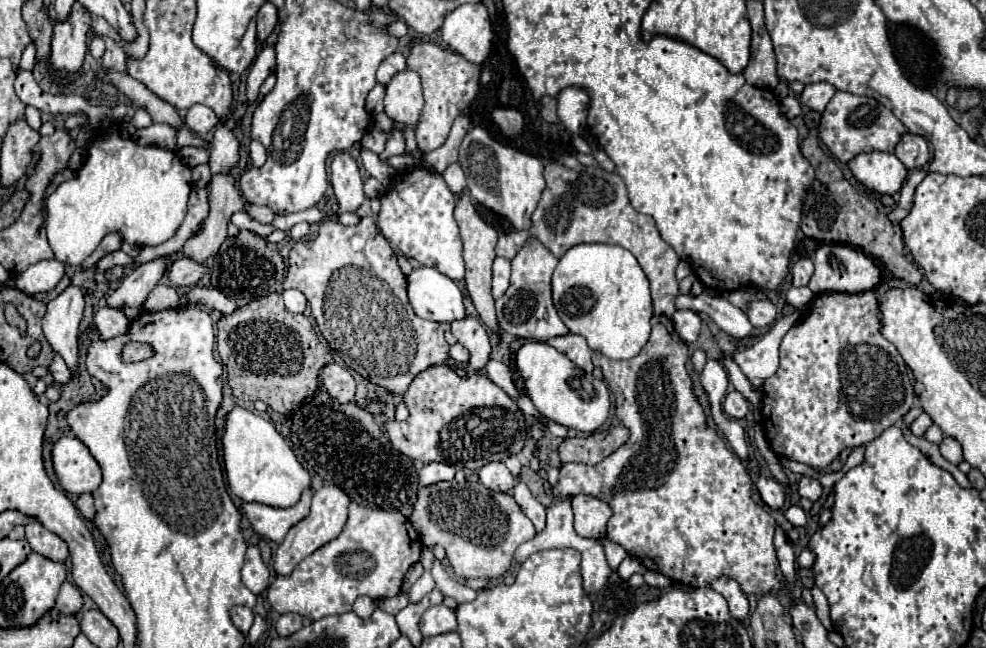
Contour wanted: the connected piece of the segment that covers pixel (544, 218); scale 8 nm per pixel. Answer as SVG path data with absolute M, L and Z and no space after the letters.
M556 162L546 164L544 178L546 188L542 192L538 208L532 214L532 228L502 234L496 244L496 254L504 258L514 258L514 254L526 244L528 236L538 238L546 248L550 248L556 258L560 258L568 248L582 242L618 244L630 250L646 272L654 300L654 314L672 318L672 314L676 312L674 300L678 296L678 280L674 276L674 270L680 258L674 248L662 240L654 218L648 214L640 214L630 206L626 184L622 182L622 178L616 172L606 172L602 168L570 170Z

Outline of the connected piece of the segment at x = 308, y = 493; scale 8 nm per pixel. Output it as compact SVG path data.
M312 488L304 490L300 500L290 508L272 508L260 502L244 502L242 510L256 534L266 536L268 540L280 544L286 532L290 530L290 526L306 518L306 514L310 512L310 498L312 498Z

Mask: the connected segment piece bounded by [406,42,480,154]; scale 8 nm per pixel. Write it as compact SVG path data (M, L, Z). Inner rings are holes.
M424 42L410 50L406 70L414 70L422 78L426 106L422 110L422 118L416 128L416 140L418 140L418 148L424 154L428 154L428 152L436 150L438 146L442 146L442 142L448 138L454 118L460 116L460 112L472 102L472 98L476 98L480 66L466 62L460 54L456 54L452 50L440 48L438 44L432 44L432 42Z

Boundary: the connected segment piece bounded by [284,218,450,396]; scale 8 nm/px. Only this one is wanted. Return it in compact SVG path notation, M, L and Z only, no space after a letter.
M362 218L356 226L324 220L316 240L298 242L290 250L284 288L296 288L308 298L312 316L322 336L346 366L394 396L404 394L412 378L428 366L446 364L450 360L448 342L444 340L444 330L440 324L414 314L406 296L406 276L402 274L396 254L392 252L388 240L380 234L374 218Z

